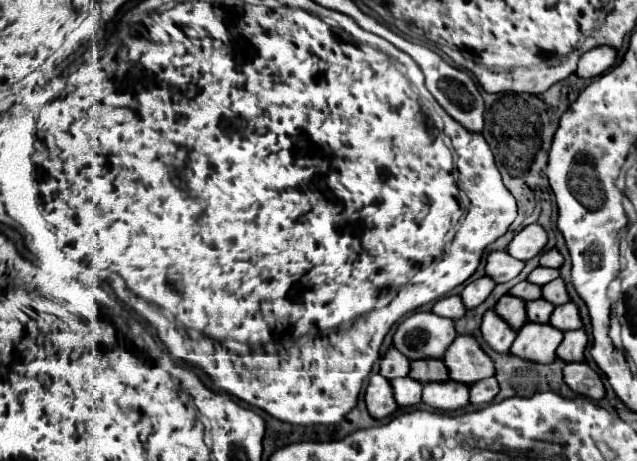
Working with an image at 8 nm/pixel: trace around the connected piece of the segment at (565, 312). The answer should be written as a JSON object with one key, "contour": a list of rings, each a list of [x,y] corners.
{"contour":[[[570,301],[564,305],[558,305],[550,317],[550,325],[560,329],[560,331],[574,331],[582,327],[580,315],[578,315],[578,307]]]}

